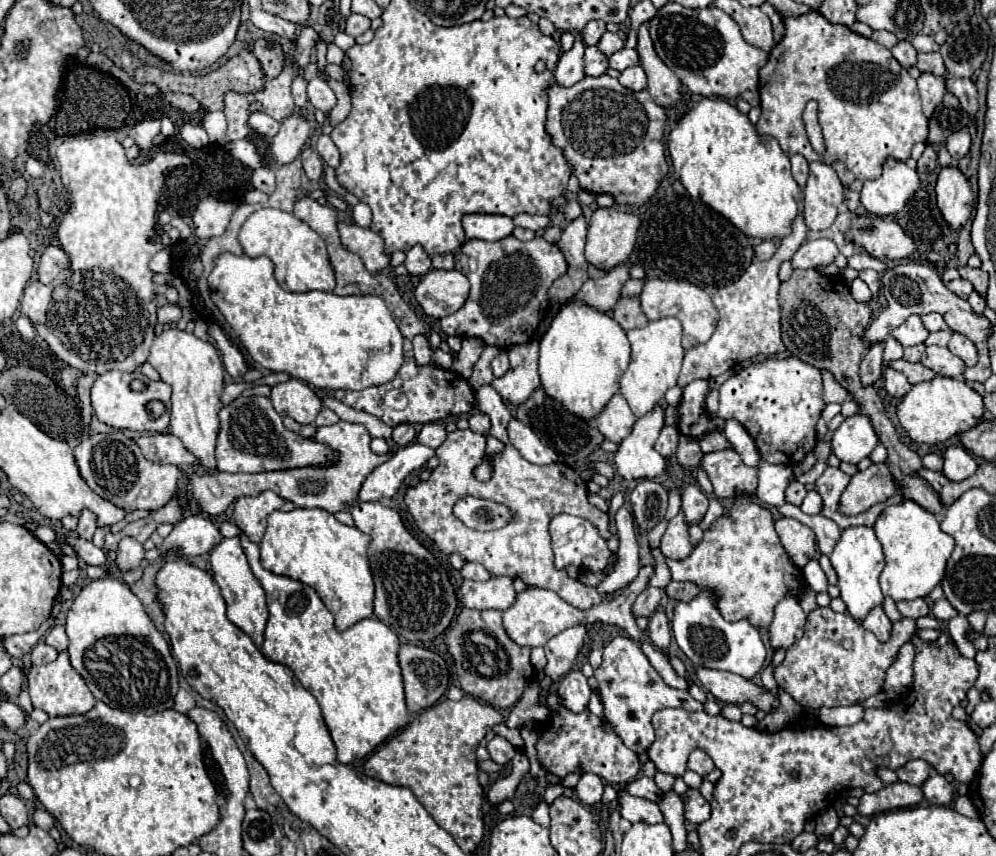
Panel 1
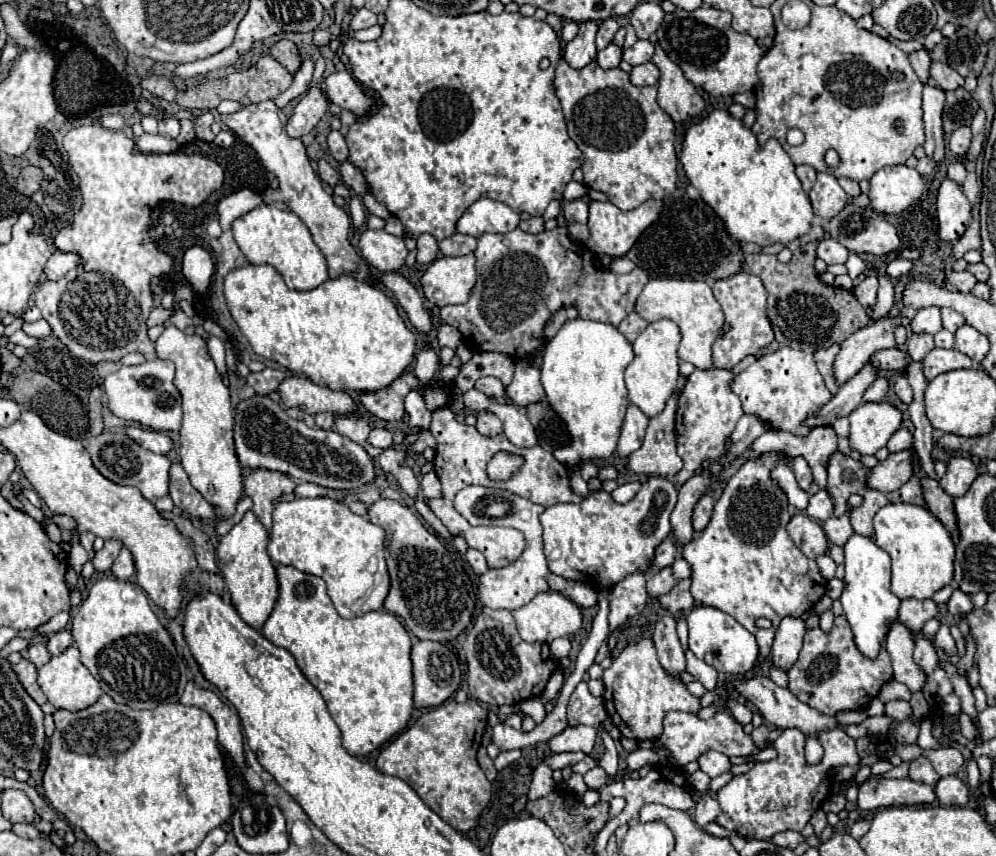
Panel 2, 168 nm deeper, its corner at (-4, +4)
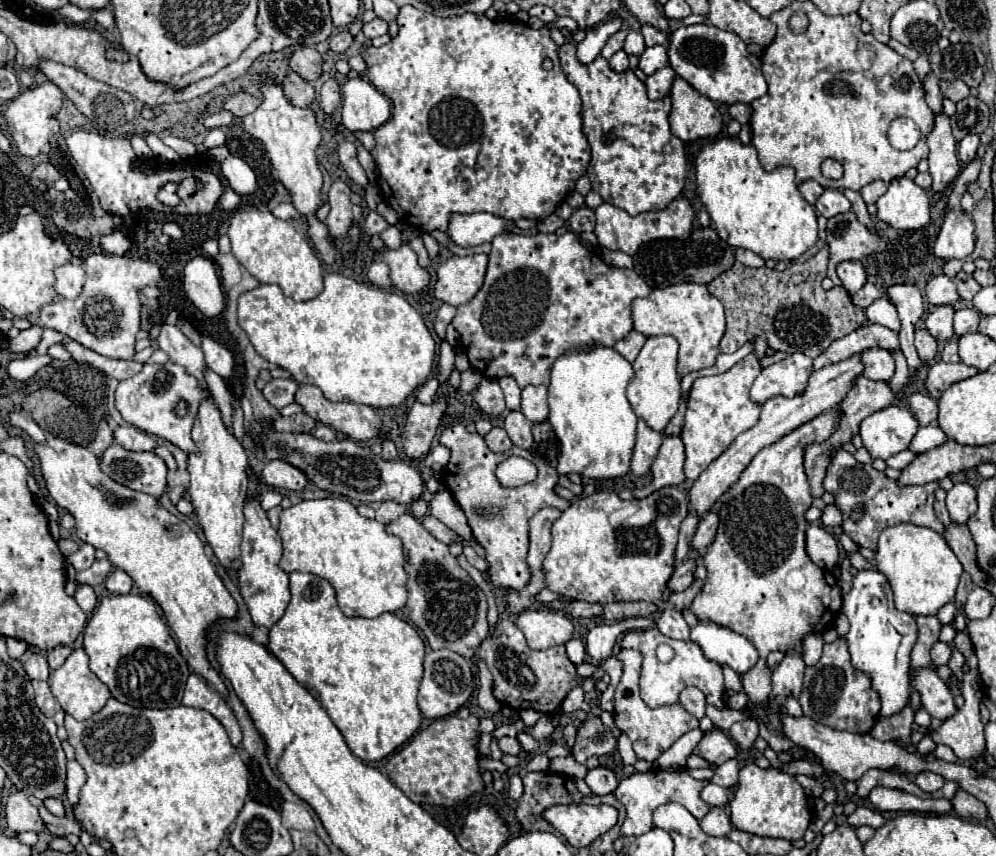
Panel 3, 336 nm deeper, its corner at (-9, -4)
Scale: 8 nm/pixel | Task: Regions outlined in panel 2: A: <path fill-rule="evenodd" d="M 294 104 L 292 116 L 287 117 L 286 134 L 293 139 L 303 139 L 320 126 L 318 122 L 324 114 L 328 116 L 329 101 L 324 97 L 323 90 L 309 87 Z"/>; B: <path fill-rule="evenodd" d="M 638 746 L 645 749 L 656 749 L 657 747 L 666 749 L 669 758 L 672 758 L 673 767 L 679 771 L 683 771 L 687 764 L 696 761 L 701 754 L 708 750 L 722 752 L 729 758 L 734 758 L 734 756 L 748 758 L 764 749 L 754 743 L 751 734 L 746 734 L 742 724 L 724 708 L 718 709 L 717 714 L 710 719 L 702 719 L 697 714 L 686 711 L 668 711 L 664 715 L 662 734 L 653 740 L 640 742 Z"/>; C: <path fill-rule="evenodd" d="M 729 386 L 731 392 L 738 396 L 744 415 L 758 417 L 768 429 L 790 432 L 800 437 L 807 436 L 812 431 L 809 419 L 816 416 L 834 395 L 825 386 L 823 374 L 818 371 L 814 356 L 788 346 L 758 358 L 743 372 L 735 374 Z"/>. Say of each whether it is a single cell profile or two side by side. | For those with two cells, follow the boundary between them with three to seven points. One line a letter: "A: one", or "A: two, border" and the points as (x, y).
A: one
B: one
C: one

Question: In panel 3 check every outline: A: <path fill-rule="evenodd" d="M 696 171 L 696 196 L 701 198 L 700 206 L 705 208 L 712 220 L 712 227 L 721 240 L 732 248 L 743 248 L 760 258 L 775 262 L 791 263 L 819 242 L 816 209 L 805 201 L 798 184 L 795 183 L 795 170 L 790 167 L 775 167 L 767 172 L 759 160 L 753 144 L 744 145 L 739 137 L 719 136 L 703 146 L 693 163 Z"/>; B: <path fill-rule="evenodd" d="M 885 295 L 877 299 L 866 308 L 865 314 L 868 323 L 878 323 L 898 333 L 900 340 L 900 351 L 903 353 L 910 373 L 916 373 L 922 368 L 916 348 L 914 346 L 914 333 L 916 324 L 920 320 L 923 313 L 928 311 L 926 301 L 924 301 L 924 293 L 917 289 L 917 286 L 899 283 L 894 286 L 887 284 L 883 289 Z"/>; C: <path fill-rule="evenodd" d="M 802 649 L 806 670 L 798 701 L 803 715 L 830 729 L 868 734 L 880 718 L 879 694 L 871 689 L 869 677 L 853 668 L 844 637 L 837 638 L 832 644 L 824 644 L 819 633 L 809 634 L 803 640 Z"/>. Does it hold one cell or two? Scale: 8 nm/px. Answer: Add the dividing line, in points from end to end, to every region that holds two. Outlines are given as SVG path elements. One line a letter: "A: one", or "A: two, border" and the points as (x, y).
A: one
B: two, border (885, 294), (896, 310), (899, 321), (898, 333)
C: two, border (824, 644), (820, 658), (813, 665), (806, 667)

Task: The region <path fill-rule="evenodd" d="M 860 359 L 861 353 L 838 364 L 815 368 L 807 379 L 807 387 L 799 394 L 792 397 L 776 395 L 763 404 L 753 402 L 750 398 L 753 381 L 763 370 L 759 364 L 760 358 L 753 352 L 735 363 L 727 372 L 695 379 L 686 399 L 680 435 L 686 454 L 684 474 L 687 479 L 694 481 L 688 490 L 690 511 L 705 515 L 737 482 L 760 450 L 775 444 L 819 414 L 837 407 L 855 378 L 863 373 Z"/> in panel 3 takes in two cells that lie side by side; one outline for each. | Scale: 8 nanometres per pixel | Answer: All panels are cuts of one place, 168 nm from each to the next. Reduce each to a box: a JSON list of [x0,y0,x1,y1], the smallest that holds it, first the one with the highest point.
[[680,352,763,480],[688,353,863,515]]

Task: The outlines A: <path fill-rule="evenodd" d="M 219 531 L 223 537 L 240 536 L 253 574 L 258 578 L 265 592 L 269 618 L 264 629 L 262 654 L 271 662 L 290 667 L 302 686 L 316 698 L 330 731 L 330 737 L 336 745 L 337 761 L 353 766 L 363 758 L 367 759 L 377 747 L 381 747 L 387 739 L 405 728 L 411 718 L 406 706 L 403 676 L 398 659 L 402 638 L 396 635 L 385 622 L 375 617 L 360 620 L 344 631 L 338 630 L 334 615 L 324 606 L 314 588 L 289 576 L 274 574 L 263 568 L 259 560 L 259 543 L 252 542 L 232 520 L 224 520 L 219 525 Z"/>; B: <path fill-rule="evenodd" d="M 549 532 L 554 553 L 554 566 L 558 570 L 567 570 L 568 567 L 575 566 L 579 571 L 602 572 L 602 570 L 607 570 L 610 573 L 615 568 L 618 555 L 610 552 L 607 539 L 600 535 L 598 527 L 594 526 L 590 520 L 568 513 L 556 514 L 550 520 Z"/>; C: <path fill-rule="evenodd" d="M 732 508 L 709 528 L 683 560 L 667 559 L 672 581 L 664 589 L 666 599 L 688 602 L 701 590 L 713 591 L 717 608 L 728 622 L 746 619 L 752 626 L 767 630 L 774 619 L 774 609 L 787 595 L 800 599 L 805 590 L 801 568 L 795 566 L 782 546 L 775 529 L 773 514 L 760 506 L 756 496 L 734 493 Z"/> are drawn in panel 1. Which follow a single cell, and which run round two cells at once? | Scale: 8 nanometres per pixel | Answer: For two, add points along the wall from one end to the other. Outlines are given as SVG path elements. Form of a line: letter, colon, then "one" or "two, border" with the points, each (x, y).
A: one
B: one
C: two, border (672, 581), (689, 580), (701, 589)

